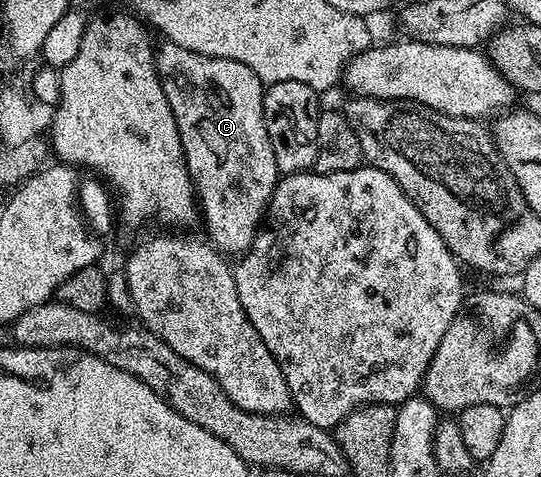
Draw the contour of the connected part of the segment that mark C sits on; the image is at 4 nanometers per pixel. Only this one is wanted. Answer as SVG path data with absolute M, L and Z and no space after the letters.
M166 40L160 43L155 51L155 71L181 136L187 170L191 174L191 181L195 183L197 202L201 207L201 222L207 225L206 237L220 254L242 256L247 253L261 229L266 208L281 177L273 156L273 144L269 144L269 132L265 128L265 85L253 69L237 60L205 56Z

